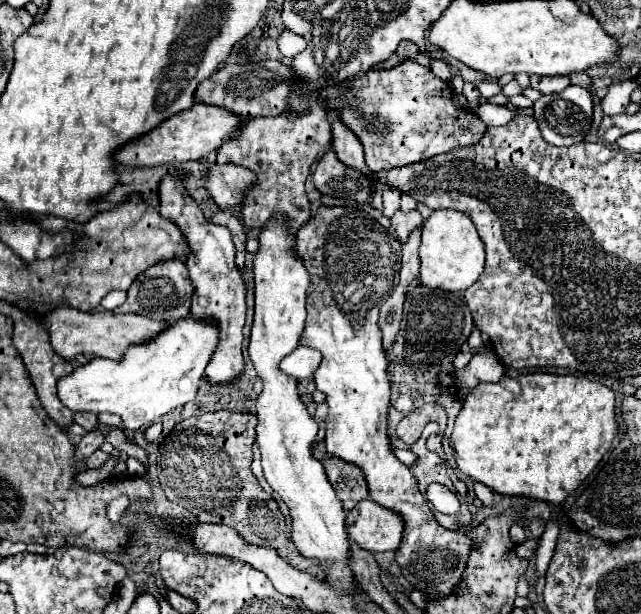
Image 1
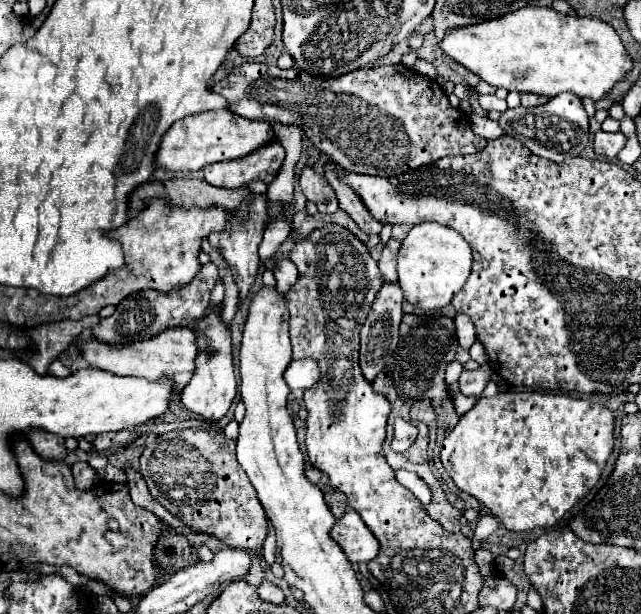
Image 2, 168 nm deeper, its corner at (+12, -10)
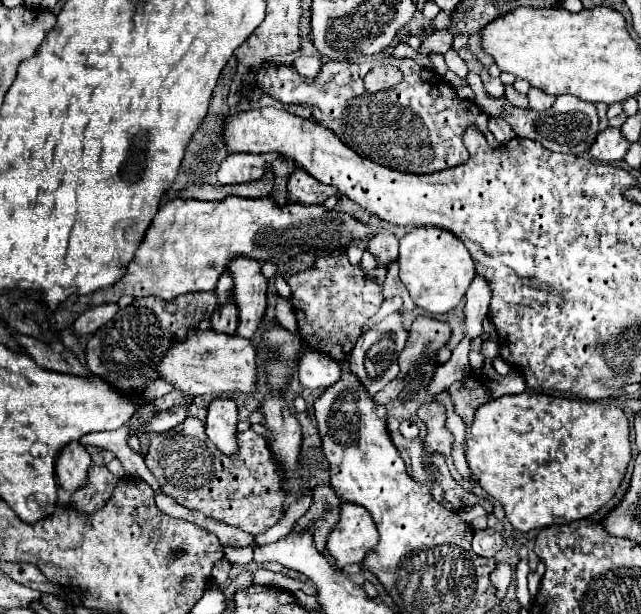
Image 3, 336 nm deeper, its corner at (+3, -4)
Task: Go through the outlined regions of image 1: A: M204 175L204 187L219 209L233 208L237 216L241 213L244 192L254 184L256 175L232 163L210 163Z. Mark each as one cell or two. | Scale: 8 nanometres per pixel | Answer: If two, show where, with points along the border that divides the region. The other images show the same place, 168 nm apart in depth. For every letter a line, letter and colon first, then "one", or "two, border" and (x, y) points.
A: one

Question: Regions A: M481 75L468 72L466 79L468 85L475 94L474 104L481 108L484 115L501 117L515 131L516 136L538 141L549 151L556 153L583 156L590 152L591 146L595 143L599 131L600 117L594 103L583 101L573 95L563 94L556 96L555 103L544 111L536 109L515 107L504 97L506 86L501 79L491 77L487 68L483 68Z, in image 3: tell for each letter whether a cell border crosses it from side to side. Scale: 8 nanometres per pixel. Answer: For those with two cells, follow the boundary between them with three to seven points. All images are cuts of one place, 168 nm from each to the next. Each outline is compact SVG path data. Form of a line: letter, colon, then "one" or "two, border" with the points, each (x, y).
A: two, border (480, 76), (484, 89), (487, 92), (494, 97), (503, 96)

